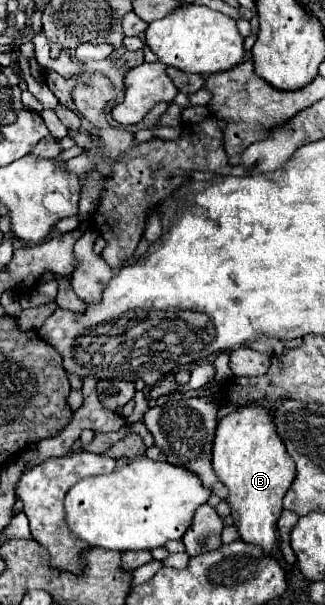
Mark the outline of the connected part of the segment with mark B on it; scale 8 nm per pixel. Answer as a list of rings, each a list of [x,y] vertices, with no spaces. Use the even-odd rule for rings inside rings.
[[[244,406],[218,422],[212,446],[212,468],[228,488],[226,502],[232,510],[240,540],[264,548],[264,554],[272,554],[276,548],[276,522],[282,514],[282,498],[296,476],[296,466],[278,438],[268,410]]]

